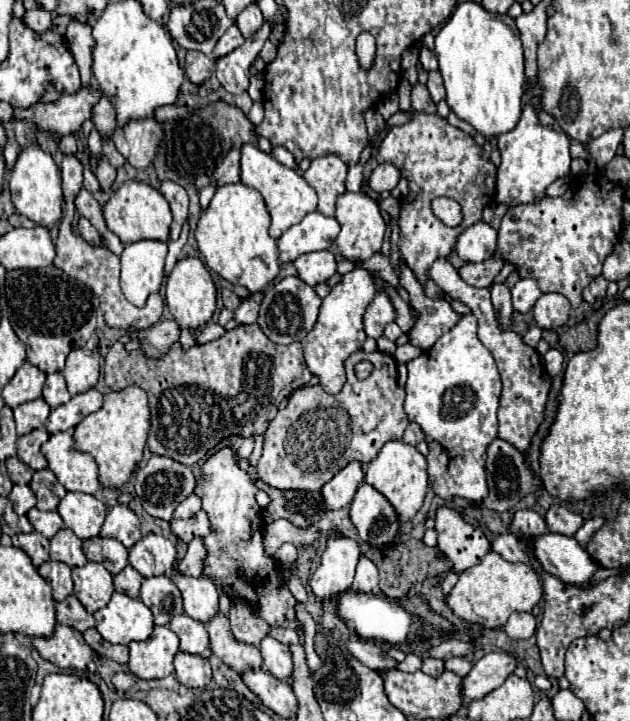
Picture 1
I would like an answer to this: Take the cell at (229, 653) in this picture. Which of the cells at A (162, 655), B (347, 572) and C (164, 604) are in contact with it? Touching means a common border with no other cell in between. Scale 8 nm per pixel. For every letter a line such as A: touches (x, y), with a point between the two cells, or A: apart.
A: apart
B: apart
C: apart

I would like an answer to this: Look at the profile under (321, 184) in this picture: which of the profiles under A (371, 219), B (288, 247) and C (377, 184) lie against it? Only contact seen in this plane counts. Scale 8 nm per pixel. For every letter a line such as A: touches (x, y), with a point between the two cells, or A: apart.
A: touches (336, 201)
B: touches (324, 214)
C: apart

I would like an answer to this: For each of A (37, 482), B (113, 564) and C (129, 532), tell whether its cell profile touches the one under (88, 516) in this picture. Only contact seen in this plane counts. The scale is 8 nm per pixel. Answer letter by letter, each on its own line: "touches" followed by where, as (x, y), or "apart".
A: touches (60, 500)
B: touches (90, 538)
C: touches (103, 522)

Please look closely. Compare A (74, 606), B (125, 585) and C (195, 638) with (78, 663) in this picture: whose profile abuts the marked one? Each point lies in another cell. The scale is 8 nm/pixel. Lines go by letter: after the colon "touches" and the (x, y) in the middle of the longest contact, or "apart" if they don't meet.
A: touches (71, 627)
B: apart
C: apart

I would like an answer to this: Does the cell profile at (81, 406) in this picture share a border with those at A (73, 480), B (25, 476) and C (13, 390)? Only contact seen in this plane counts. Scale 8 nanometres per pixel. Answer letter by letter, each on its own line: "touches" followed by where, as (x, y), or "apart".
A: touches (60, 431)
B: apart
C: apart

